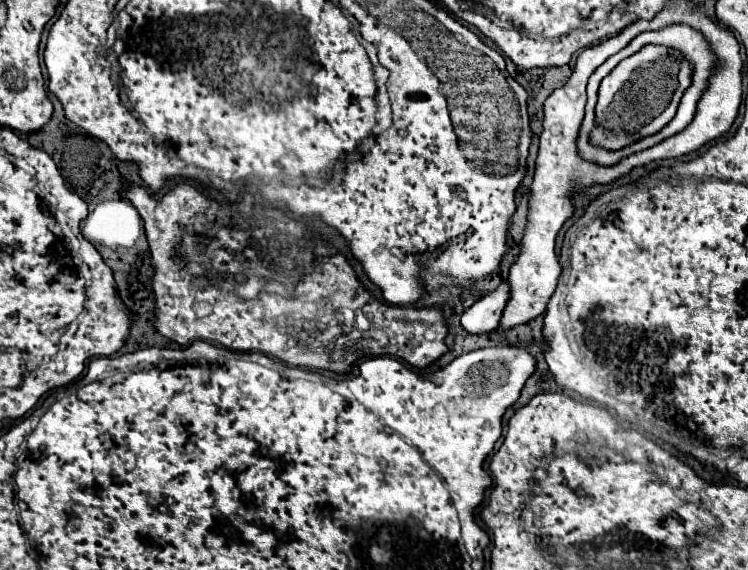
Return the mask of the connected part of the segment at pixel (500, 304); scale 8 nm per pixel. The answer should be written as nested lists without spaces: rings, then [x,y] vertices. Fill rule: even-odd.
[[[503,282],[495,292],[483,296],[469,310],[465,310],[465,314],[461,316],[463,330],[475,336],[493,332],[499,326],[499,318],[507,300],[509,300],[509,286],[507,282]]]

